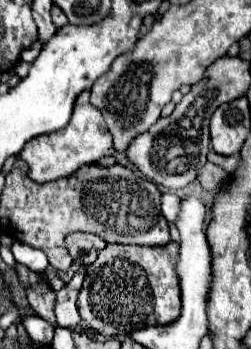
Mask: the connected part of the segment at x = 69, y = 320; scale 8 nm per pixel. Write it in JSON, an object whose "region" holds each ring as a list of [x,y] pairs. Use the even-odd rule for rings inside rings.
{"region":[[[80,266],[80,270],[74,274],[74,278],[56,294],[54,312],[58,318],[58,326],[62,326],[62,328],[74,328],[82,320],[78,314],[78,308],[76,308],[76,298],[82,288],[84,274],[86,274],[86,266]]]}

